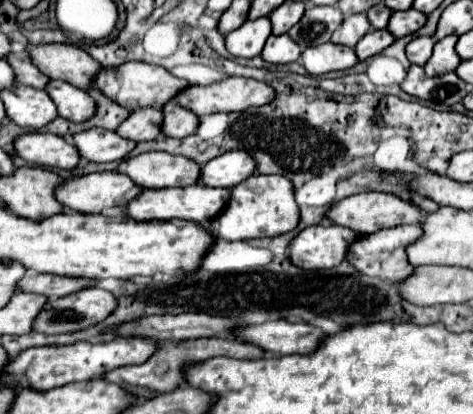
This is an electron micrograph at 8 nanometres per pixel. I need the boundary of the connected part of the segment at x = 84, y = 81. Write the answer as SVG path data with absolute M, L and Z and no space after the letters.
M29 44L27 50L29 54L33 54L33 60L43 74L49 74L49 78L53 80L69 82L71 86L81 90L93 88L97 74L103 70L103 64L99 64L85 50L73 44Z

